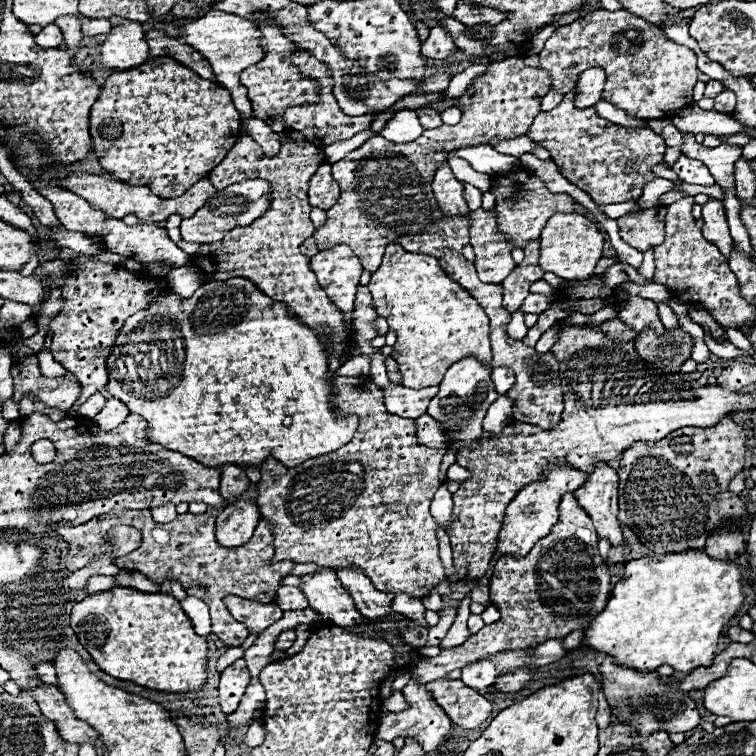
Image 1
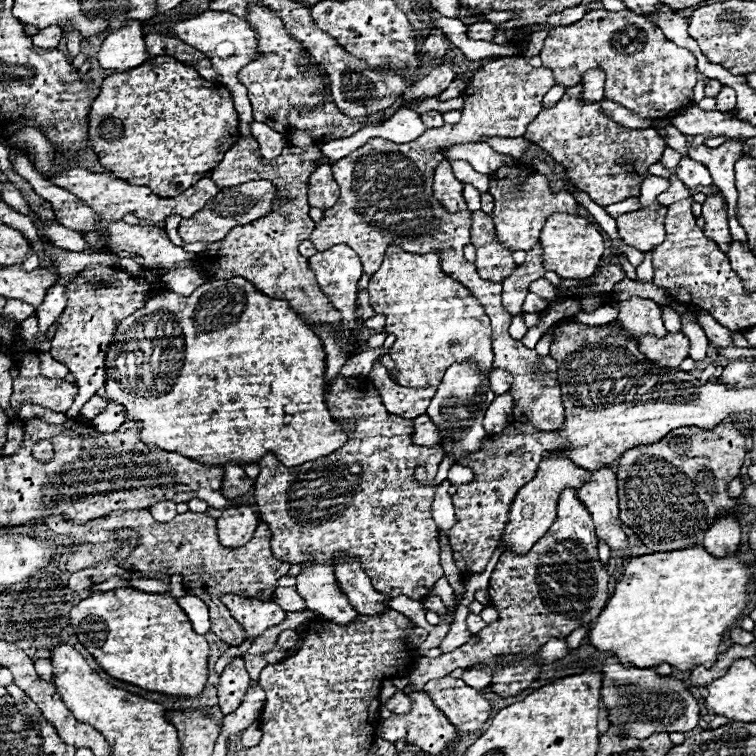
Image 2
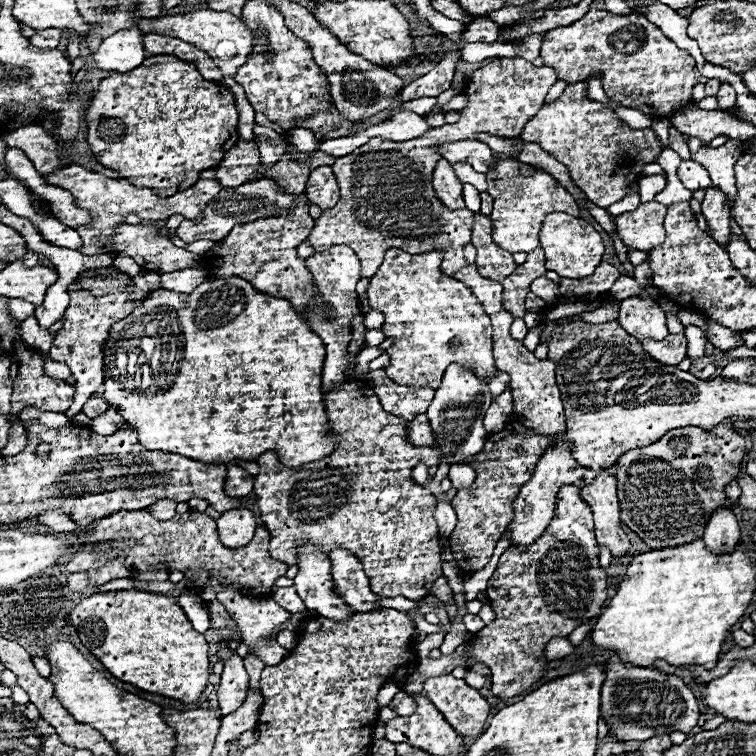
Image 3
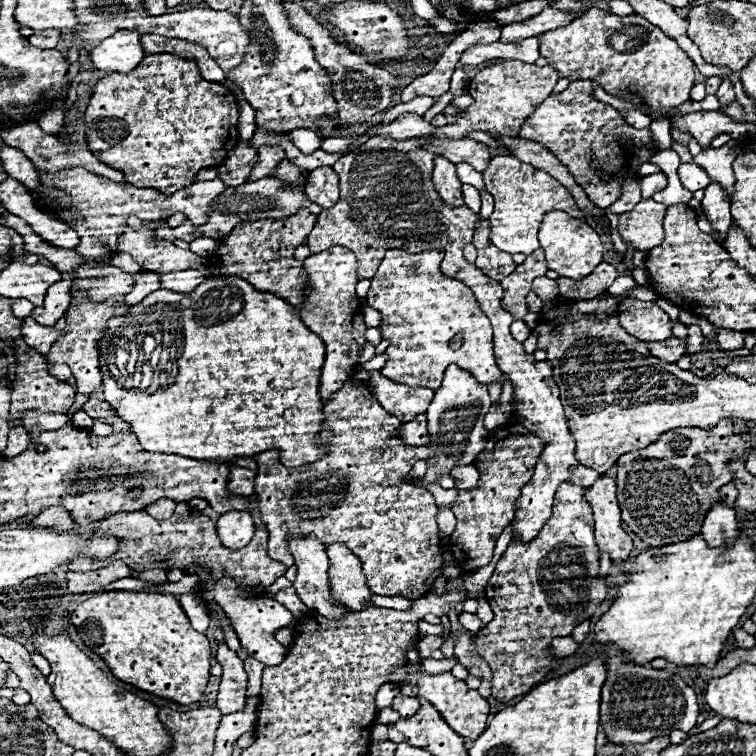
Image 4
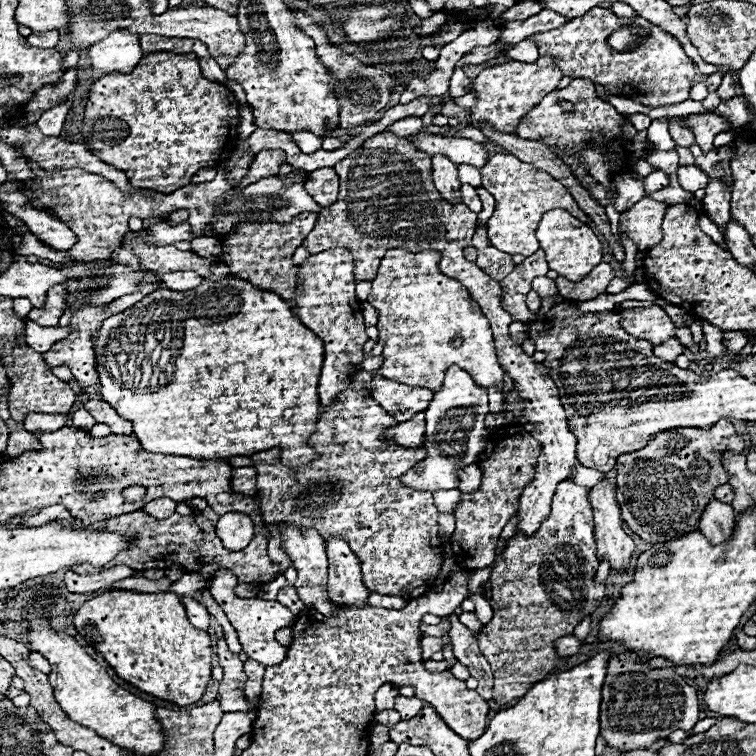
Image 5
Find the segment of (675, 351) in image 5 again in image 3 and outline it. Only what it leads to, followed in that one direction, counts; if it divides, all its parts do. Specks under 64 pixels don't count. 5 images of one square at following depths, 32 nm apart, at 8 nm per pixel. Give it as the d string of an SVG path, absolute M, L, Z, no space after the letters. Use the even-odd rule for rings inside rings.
M668 334L664 340L652 340L644 338L642 340L644 352L658 360L664 366L678 366L680 360L686 358L688 350L688 340L682 334Z

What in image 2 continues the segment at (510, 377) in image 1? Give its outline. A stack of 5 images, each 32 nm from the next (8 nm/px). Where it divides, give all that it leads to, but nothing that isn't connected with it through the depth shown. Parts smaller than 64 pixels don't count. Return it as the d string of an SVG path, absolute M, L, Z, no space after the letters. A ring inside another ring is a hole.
M492 370L492 374L490 374L490 382L492 382L492 390L500 396L500 394L504 394L504 392L508 392L510 390L510 384L512 384L512 374L510 372L506 372L506 370Z

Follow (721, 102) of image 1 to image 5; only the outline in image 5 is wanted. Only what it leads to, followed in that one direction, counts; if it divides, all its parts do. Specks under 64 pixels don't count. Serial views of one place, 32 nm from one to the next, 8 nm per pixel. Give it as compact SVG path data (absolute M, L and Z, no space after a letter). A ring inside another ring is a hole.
M730 72L730 74L726 74L724 78L722 78L722 84L720 84L720 88L718 88L718 96L720 96L720 100L722 102L728 102L732 96L734 96L734 72Z

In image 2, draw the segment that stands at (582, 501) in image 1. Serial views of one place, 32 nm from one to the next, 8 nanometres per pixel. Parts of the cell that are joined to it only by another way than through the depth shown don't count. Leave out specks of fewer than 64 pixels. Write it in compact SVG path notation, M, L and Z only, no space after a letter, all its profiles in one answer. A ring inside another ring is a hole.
M602 466L594 472L590 482L578 488L578 498L594 518L596 536L604 540L612 550L628 548L626 534L620 528L618 520L618 496L616 496L616 474Z

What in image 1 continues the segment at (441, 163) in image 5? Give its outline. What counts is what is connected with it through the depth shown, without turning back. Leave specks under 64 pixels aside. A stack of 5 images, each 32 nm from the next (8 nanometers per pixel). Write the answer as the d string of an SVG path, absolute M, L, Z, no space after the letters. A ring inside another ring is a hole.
M442 164L432 180L434 198L440 206L440 210L446 216L466 216L470 212L464 196L462 196L462 182L454 178L448 164Z

